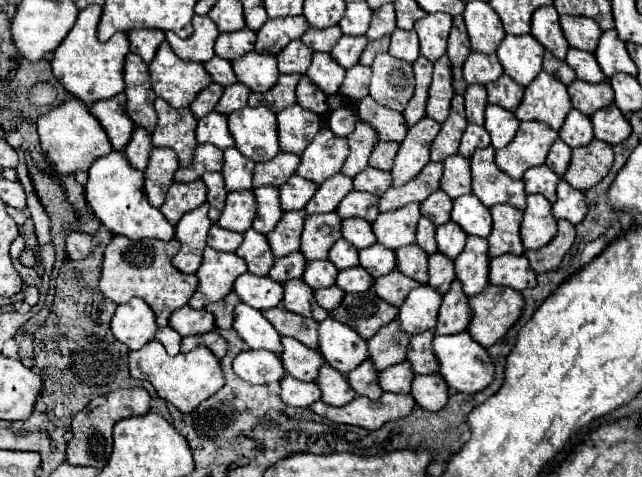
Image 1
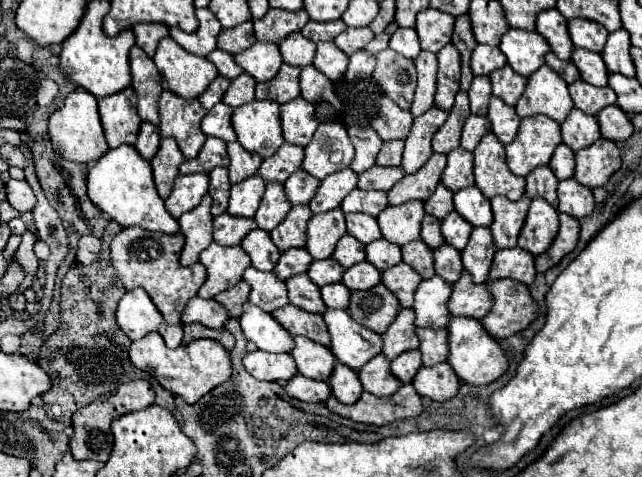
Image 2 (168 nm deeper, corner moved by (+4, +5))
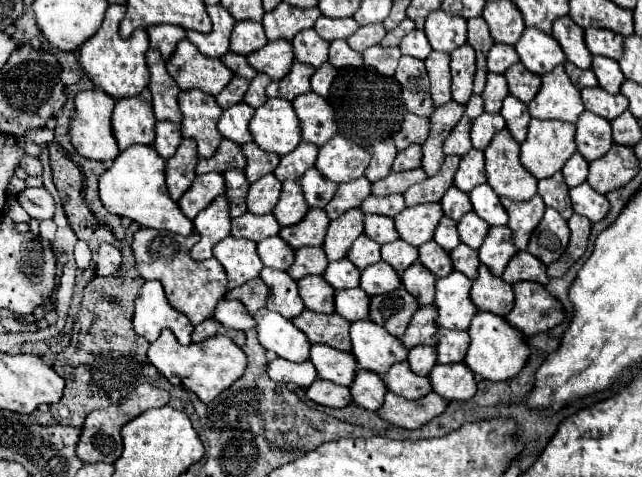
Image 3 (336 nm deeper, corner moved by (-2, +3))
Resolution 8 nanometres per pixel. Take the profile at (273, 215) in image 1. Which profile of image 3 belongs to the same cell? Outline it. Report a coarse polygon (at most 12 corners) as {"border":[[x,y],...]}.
{"border":[[285,181],[273,215],[281,227],[295,225],[309,205],[297,181]]}

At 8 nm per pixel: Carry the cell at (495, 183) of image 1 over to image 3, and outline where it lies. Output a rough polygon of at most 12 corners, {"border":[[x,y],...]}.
{"border":[[507,129],[485,149],[487,183],[499,197],[527,201],[537,179],[519,161]]}

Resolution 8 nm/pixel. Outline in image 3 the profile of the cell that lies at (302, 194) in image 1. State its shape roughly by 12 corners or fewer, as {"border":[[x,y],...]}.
{"border":[[317,169],[305,171],[299,185],[309,207],[325,207],[337,183]]}

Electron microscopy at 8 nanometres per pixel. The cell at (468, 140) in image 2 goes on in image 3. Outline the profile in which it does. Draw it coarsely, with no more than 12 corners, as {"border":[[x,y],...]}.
{"border":[[483,113],[473,121],[471,141],[485,149],[505,119],[497,113]]}

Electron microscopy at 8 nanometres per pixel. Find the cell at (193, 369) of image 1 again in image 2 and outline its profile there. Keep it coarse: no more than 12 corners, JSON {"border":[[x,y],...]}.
{"border":[[159,333],[131,343],[135,367],[197,403],[233,371],[213,339],[169,349]]}

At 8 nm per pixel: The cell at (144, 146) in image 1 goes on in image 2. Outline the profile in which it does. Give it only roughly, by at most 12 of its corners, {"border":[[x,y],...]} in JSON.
{"border":[[141,123],[135,149],[153,159],[161,143],[159,127]]}

